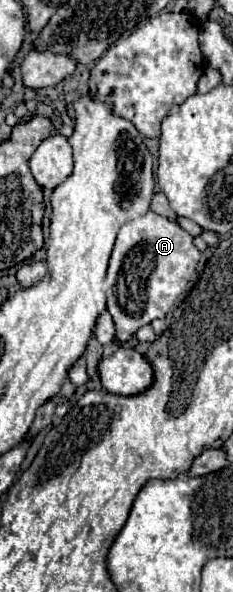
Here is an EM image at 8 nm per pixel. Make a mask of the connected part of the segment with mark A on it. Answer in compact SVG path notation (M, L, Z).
M153 211L121 227L105 279L107 311L115 321L119 341L127 341L139 327L153 319L163 319L171 311L177 297L187 289L199 257L201 253L193 245L193 237L177 223Z

